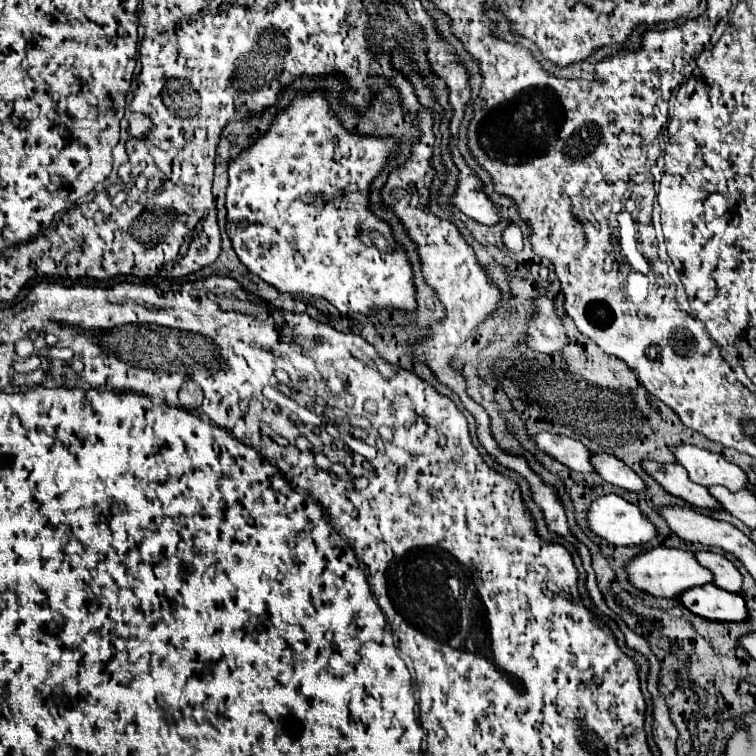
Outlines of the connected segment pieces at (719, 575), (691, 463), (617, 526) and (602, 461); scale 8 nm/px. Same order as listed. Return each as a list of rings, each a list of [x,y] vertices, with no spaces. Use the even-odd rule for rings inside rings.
[[[700,550],[694,552],[694,556],[698,558],[698,564],[704,566],[706,570],[712,572],[712,582],[722,588],[722,590],[730,590],[730,592],[740,592],[742,588],[742,576],[736,570],[736,566],[722,554],[710,552],[710,550]]]
[[[678,444],[674,446],[674,456],[678,464],[688,470],[690,480],[704,488],[718,484],[736,492],[742,490],[742,486],[746,486],[748,482],[746,474],[736,464],[730,464],[720,454],[702,450],[698,446]]]
[[[616,494],[596,498],[586,520],[590,532],[620,546],[640,546],[656,536],[654,524],[642,516],[638,506]]]
[[[592,452],[590,462],[594,466],[594,472],[602,480],[606,480],[608,484],[614,484],[614,486],[620,486],[620,488],[626,488],[626,490],[632,490],[632,492],[646,490],[646,486],[640,480],[640,476],[636,472],[632,472],[622,460],[614,458],[612,454]]]

